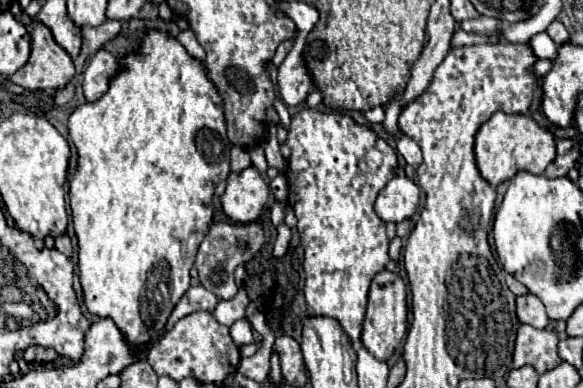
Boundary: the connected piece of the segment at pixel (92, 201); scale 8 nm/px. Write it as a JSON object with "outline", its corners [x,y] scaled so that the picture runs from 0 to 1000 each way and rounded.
{"outline":[[[256,77],[245,103],[242,129],[235,139],[214,144],[208,155],[208,165],[211,165],[208,191],[201,191],[201,201],[194,201],[194,211],[187,216],[187,232],[173,253],[166,263],[149,263],[149,268],[136,273],[118,299],[118,351],[132,381],[132,438],[118,469],[118,526],[122,526],[129,603],[136,619],[136,722],[139,722],[139,742],[142,742],[146,789],[156,809],[163,809],[170,820],[190,820],[197,830],[197,840],[208,851],[225,907],[242,912],[252,902],[252,892],[266,871],[273,871],[273,861],[283,851],[283,835],[286,835],[297,794],[324,747],[324,696],[334,680],[338,639],[341,639],[345,619],[352,613],[352,598],[365,562],[369,469],[386,464],[396,443],[396,433],[393,433],[396,366],[389,356],[379,253],[376,253],[369,222],[355,206],[348,165],[341,155],[331,155],[317,134],[317,124],[300,98],[293,98],[286,82]]]}

